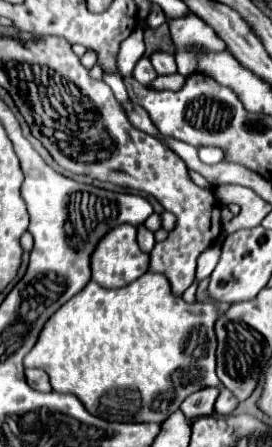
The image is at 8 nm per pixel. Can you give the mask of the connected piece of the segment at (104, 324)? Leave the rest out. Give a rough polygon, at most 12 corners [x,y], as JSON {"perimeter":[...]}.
{"perimeter":[[90,282],[24,358],[110,422],[220,386],[214,304]]}

